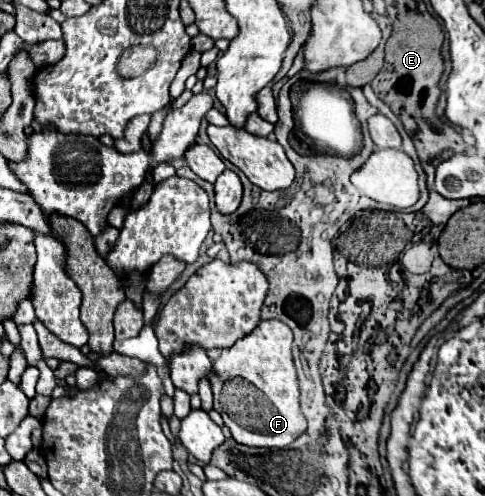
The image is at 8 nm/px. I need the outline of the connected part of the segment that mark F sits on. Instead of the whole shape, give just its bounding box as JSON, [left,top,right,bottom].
[207,320,307,448]

